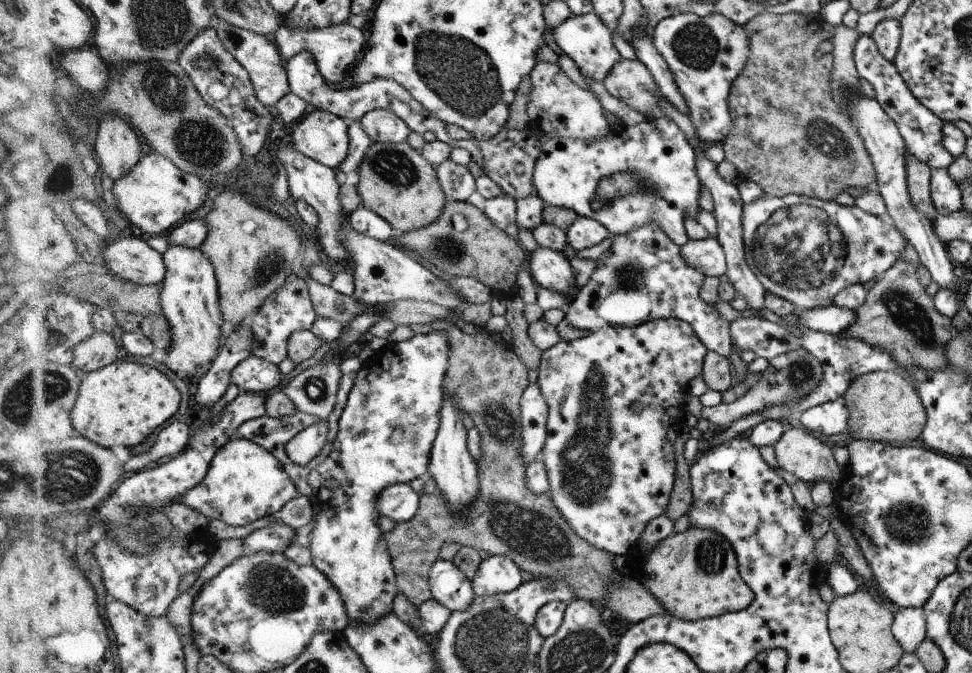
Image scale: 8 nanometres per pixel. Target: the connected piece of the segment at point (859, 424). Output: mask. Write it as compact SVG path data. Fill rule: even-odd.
M874 371L854 381L842 401L849 408L848 432L851 440L864 439L889 444L906 444L921 438L926 423L924 402L920 402L914 385L903 374ZM854 438L854 439L853 439Z

